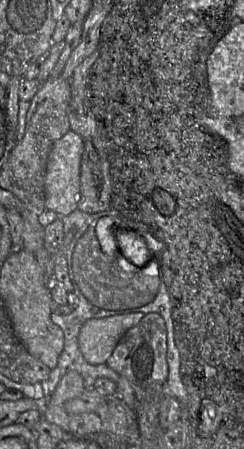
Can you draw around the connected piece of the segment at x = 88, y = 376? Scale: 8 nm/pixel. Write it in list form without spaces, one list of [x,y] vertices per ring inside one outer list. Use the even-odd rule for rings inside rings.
[[[76,209],[69,215],[59,218],[62,218],[64,225],[62,252],[73,285],[73,292],[78,298],[78,305],[68,315],[54,312],[51,314],[53,323],[59,326],[64,333],[64,348],[59,356],[58,364],[51,370],[49,378],[41,382],[45,399],[50,398],[62,377],[69,371],[77,371],[82,375],[85,389],[94,388],[95,381],[100,377],[108,378],[115,383],[118,382],[120,375],[111,369],[107,363],[92,365],[83,356],[79,348],[78,336],[81,327],[87,320],[132,312],[158,313],[164,319],[167,330],[166,358],[169,372],[165,383],[166,394],[174,396],[182,404],[182,414],[179,421],[188,425],[189,432],[189,399],[180,376],[179,351],[174,341],[172,304],[167,287],[162,282],[161,277],[163,242],[149,231],[134,230],[143,237],[149,249],[149,259],[144,265],[136,266],[120,253],[115,237],[116,229],[110,229],[109,234],[99,232],[98,220],[102,218],[102,215],[89,214]]]

